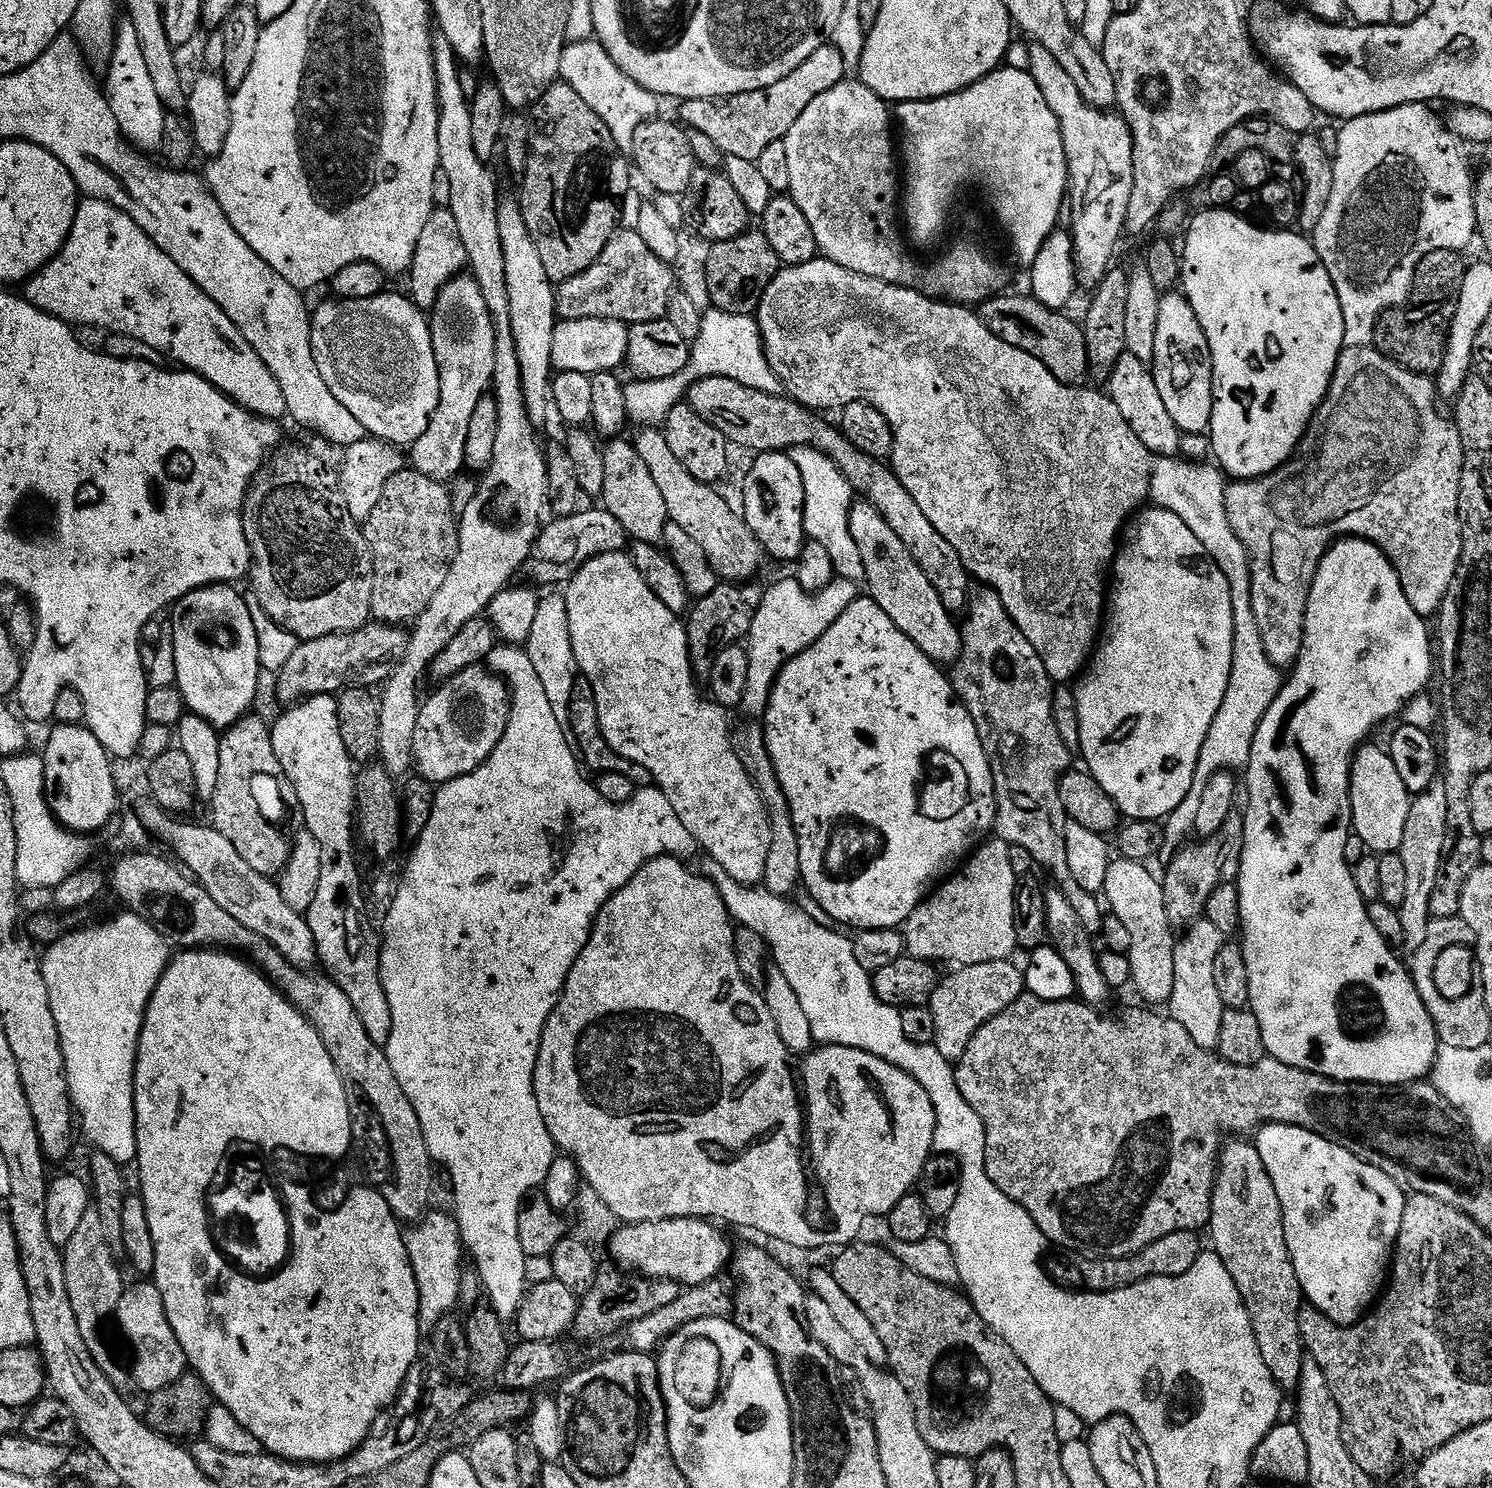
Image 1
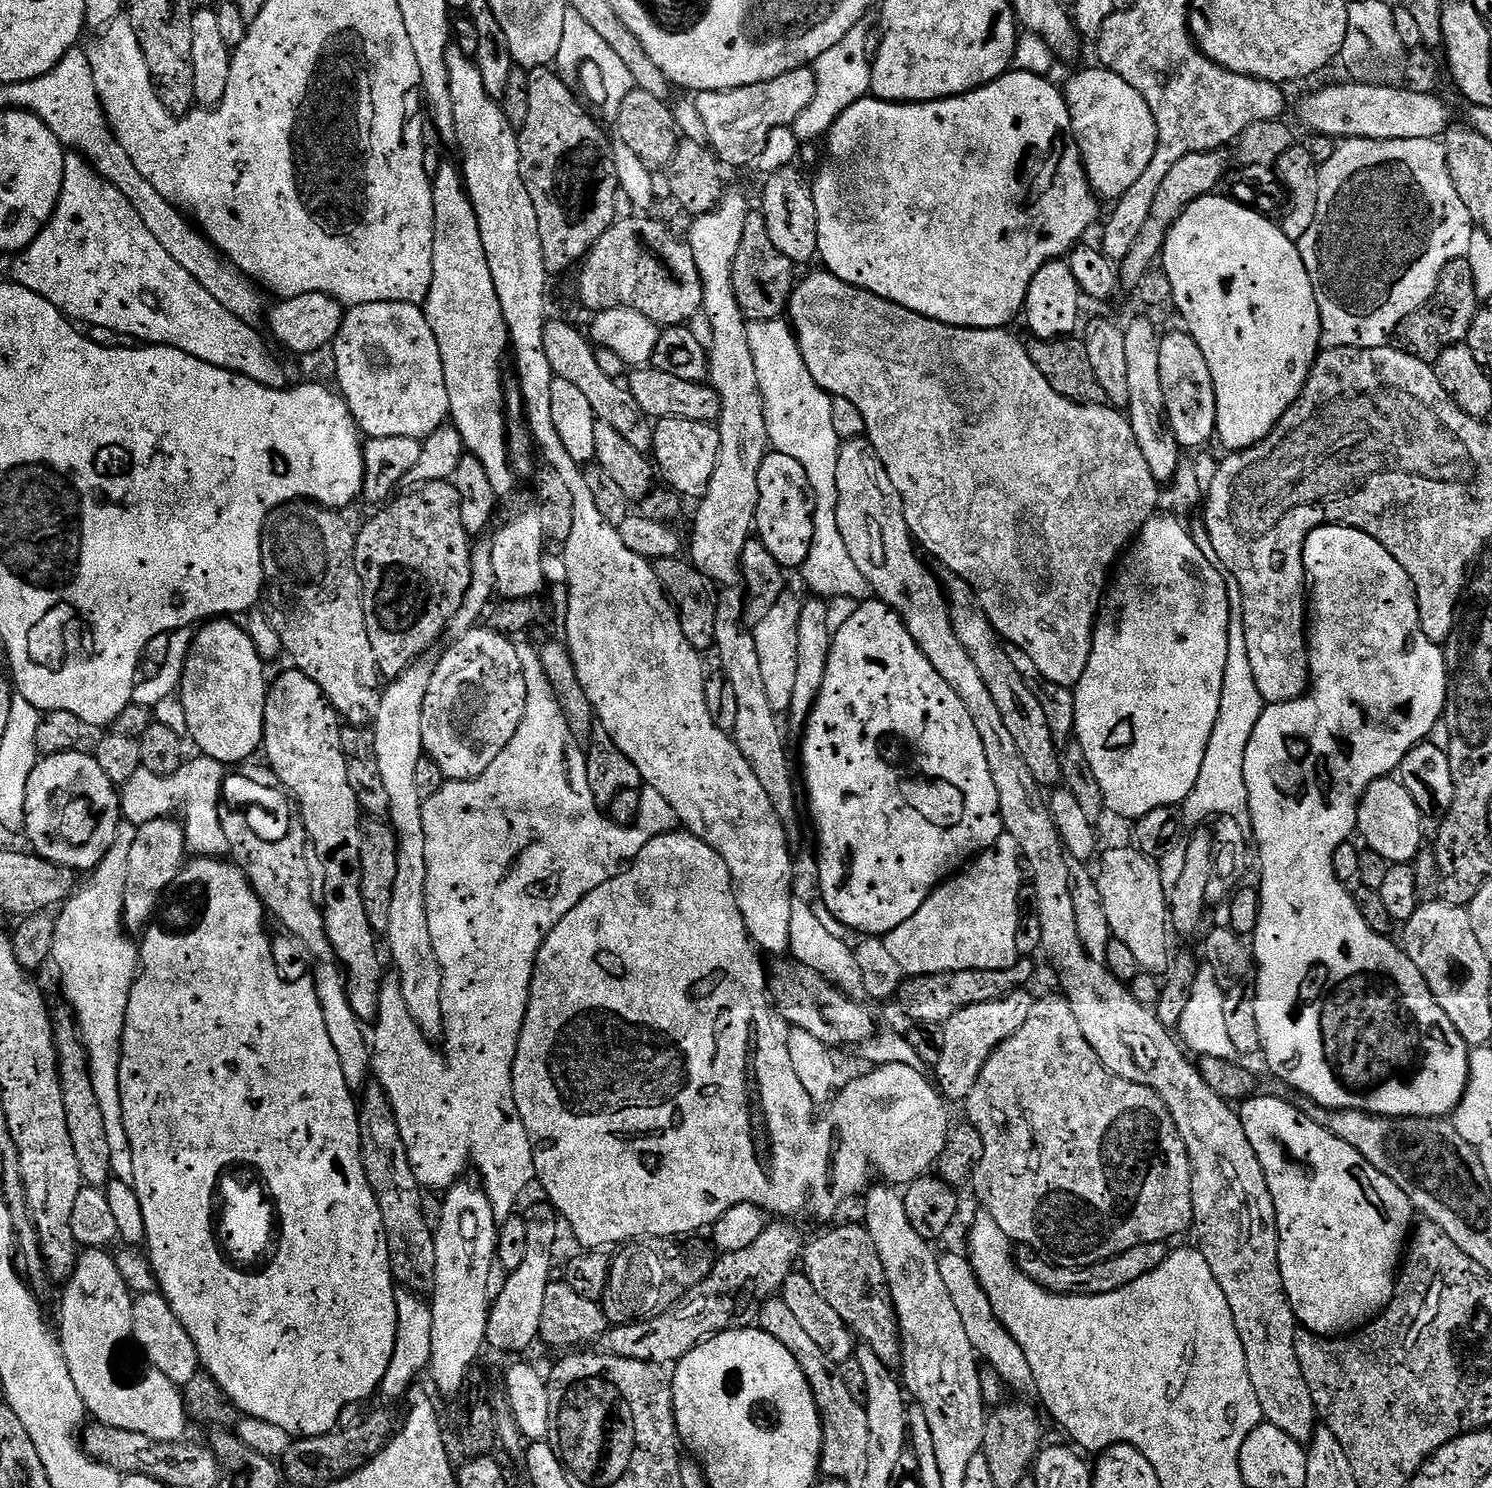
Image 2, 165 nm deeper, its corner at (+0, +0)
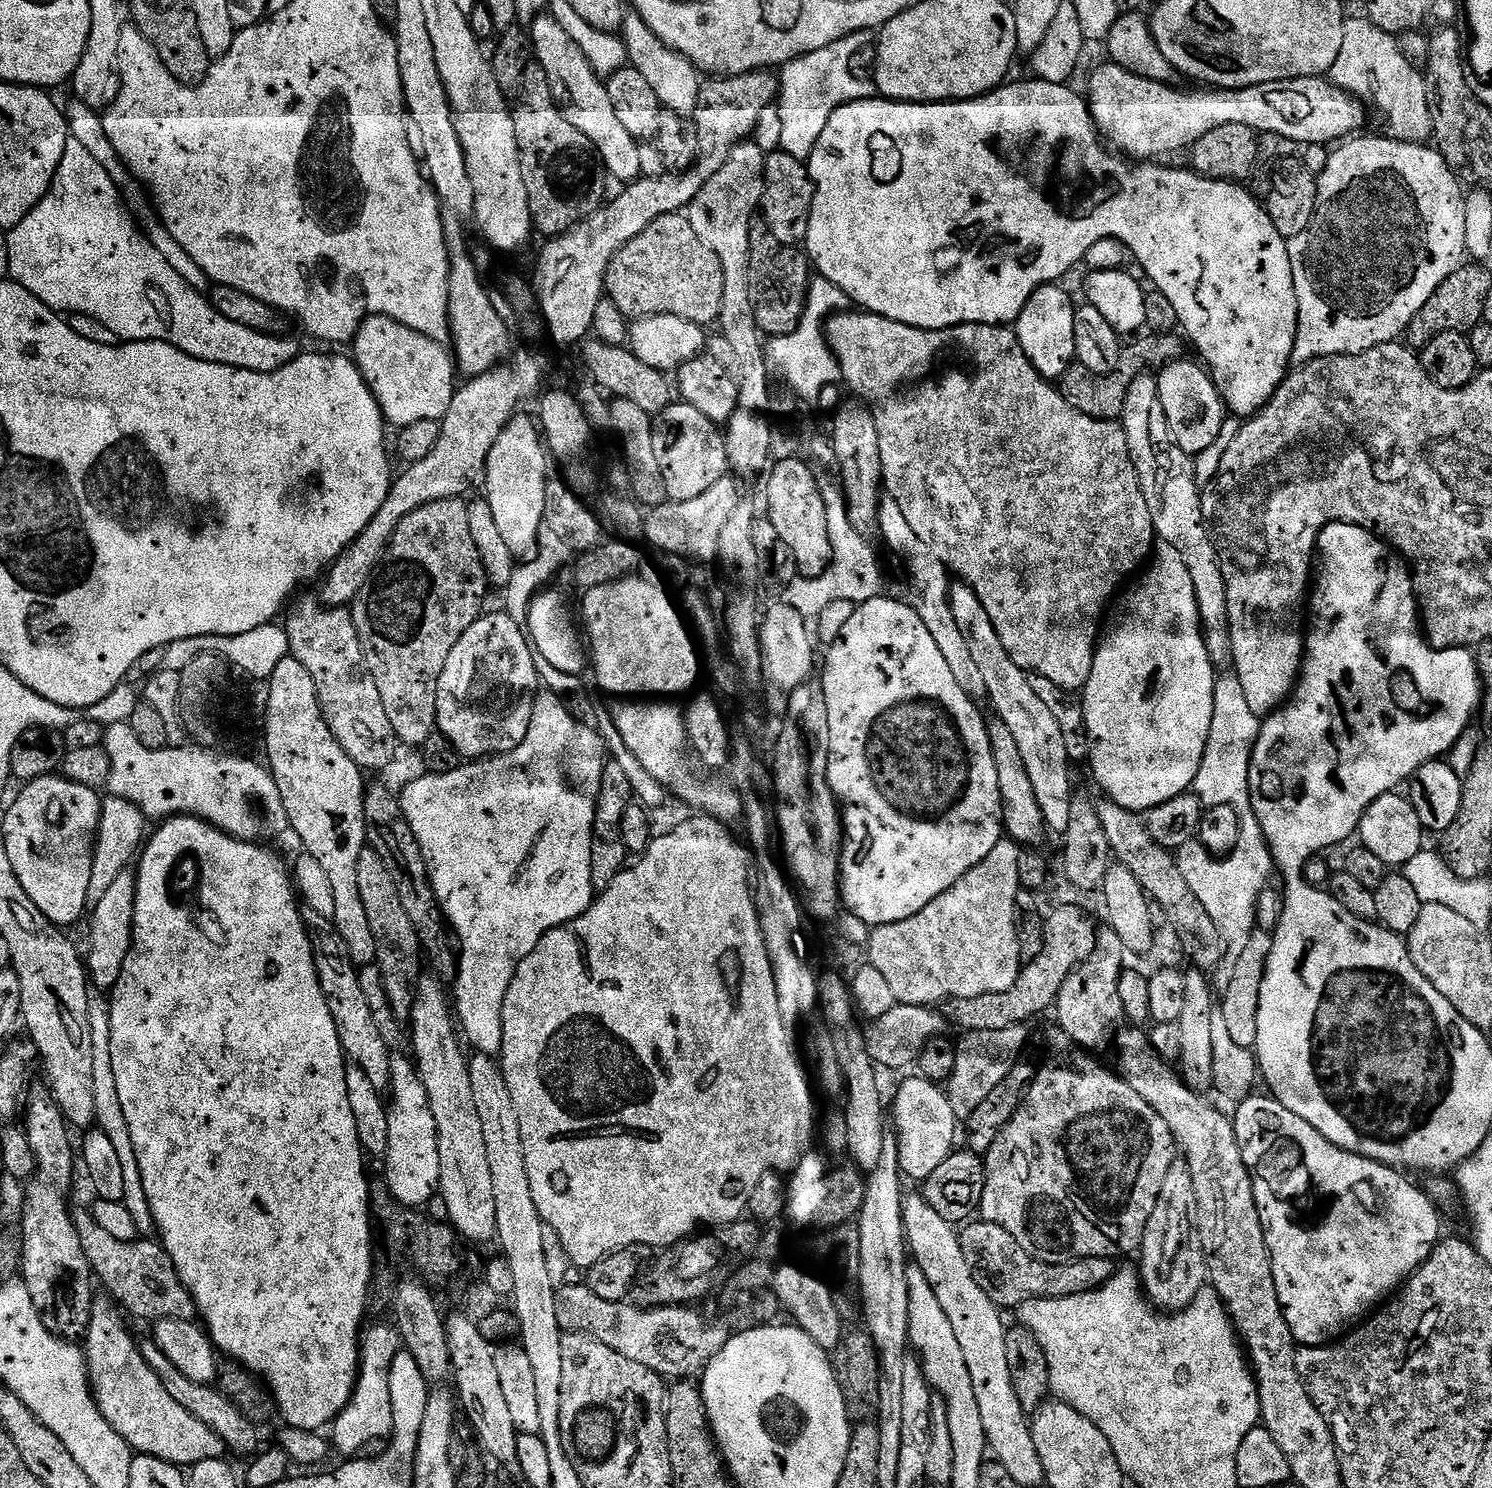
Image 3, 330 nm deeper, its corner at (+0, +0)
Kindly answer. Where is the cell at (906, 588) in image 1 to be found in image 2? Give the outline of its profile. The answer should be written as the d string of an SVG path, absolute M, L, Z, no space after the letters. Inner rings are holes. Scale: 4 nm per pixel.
M867 438L845 440L841 443L836 477L838 530L842 533L842 542L846 542L846 550L850 550L850 558L854 558L854 566L862 570L866 582L872 588L872 596L899 614L906 630L910 630L910 638L914 638L918 650L922 650L922 654L930 658L930 666L938 670L946 686L950 686L950 690L954 690L958 698L962 698L962 706L966 706L966 711L974 721L974 730L978 730L978 738L982 738L982 750L986 750L990 778L994 778L994 786L998 790L998 806L1005 833L1012 836L1014 842L1018 842L1020 855L1026 857L1034 869L1030 887L1036 893L1038 922L1042 922L1040 947L1043 955L1048 955L1053 970L1060 975L1059 991L1064 999L1070 1002L1070 1010L1074 1010L1074 1018L1078 1018L1078 1027L1086 1037L1086 1042L1090 1042L1094 1054L1098 1054L1098 1058L1106 1066L1106 1070L1130 1082L1138 1082L1142 1086L1153 1088L1162 1098L1162 1102L1166 1102L1182 1142L1188 1147L1192 1167L1194 1233L1196 1232L1197 1238L1200 1239L1198 1241L1200 1253L1204 1255L1206 1262L1210 1262L1210 1270L1214 1270L1214 1278L1218 1278L1218 1286L1222 1286L1222 1294L1226 1294L1226 1302L1230 1302L1230 1314L1234 1314L1234 1326L1238 1330L1238 1338L1242 1338L1242 1350L1246 1350L1246 1370L1250 1370L1250 1382L1254 1382L1254 1394L1258 1394L1258 1402L1264 1411L1264 1420L1278 1426L1278 1430L1284 1431L1285 1434L1290 1434L1294 1442L1307 1446L1312 1443L1312 1436L1316 1433L1318 1413L1314 1406L1314 1398L1310 1394L1310 1386L1306 1386L1306 1378L1302 1378L1302 1366L1298 1366L1298 1354L1294 1350L1298 1325L1290 1302L1286 1298L1286 1290L1282 1286L1278 1262L1280 1239L1274 1198L1270 1194L1266 1174L1262 1174L1262 1162L1258 1162L1258 1154L1254 1154L1254 1146L1250 1146L1250 1138L1246 1138L1246 1130L1242 1130L1239 1111L1204 1081L1199 1067L1187 1060L1189 1057L1181 1041L1169 1028L1162 1026L1162 1022L1158 1022L1155 1011L1149 1005L1138 1002L1129 985L1116 980L1107 966L1095 960L1084 949L1082 938L1078 938L1078 922L1074 922L1070 870L1066 870L1069 857L1065 853L1063 842L1060 841L1060 832L1048 809L1045 793L1030 774L1030 769L1026 766L1025 759L1022 758L1009 729L1005 727L1001 711L997 709L997 704L994 703L993 695L985 685L982 675L978 674L973 659L958 642L954 626L950 626L948 602L944 599L943 587L939 579L935 575L931 576L927 566L920 561L921 553L912 539L912 531L906 526L902 498L898 490L894 490L894 482L890 482L890 474L886 474L882 458L878 458Z

